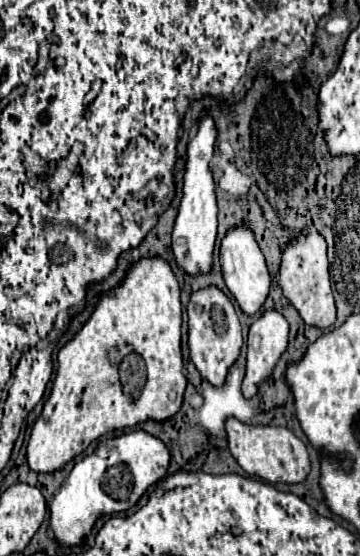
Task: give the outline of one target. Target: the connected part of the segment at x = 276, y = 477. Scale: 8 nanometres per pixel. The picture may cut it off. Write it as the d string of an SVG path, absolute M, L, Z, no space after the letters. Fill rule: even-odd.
M229 417L225 431L231 455L249 475L255 475L267 483L301 483L311 471L305 443L287 427L259 427L259 431L255 431L253 425L245 425Z

